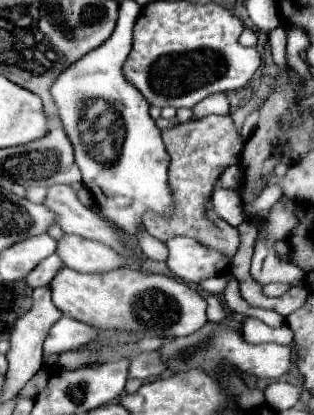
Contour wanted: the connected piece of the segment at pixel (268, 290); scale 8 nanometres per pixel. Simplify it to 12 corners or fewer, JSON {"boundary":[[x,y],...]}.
{"boundary":[[272,282],[264,286],[266,296],[282,296],[290,284]]}

